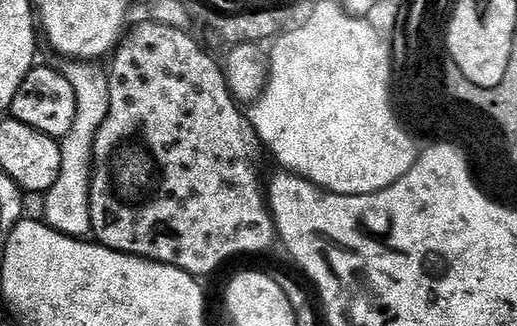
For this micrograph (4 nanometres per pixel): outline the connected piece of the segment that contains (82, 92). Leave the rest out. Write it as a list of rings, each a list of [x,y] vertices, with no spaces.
[[[62,58],[57,65],[62,77],[69,80],[77,99],[77,111],[73,127],[60,138],[62,169],[58,179],[63,181],[63,201],[71,201],[75,205],[75,229],[83,229],[87,236],[92,232],[90,214],[90,175],[93,164],[95,133],[106,119],[110,109],[110,88],[106,72],[90,60]]]

